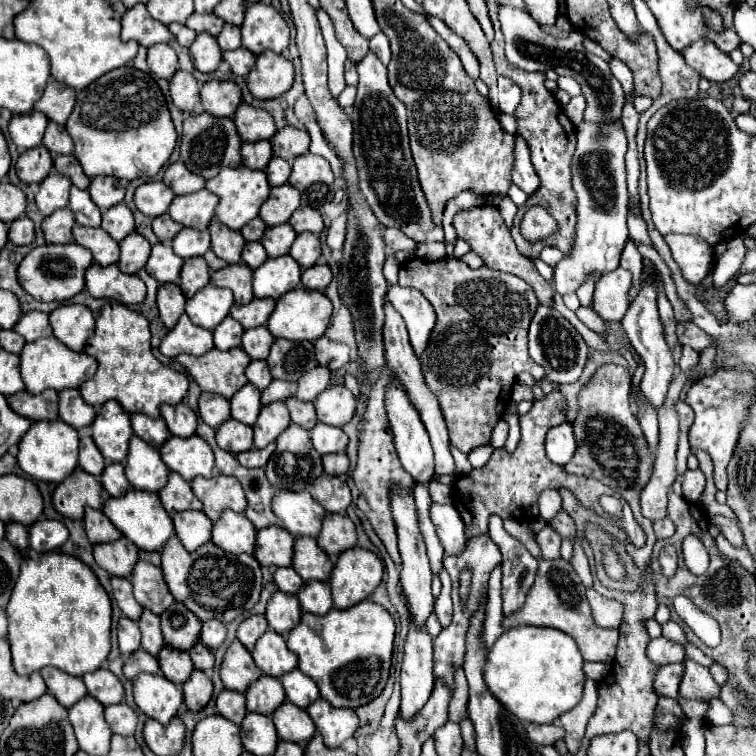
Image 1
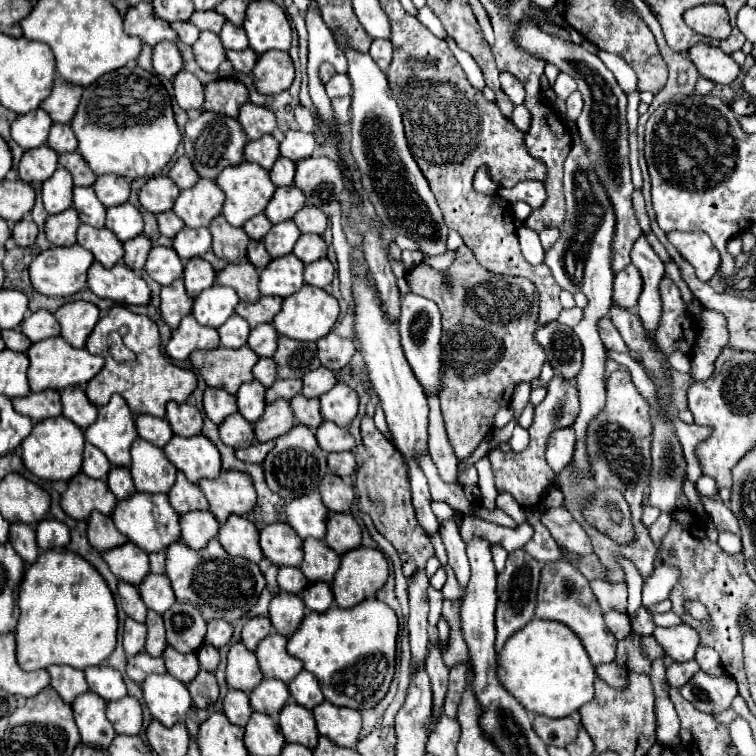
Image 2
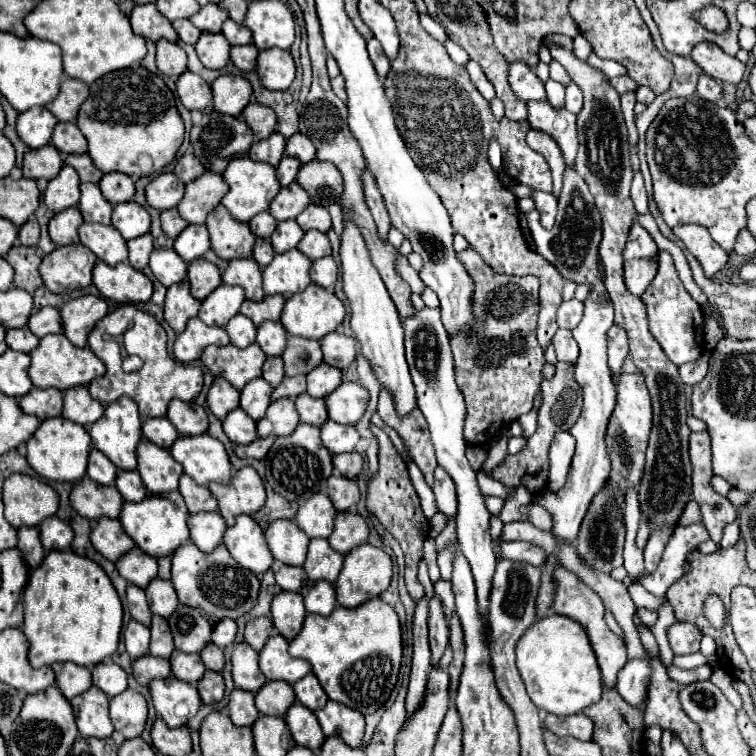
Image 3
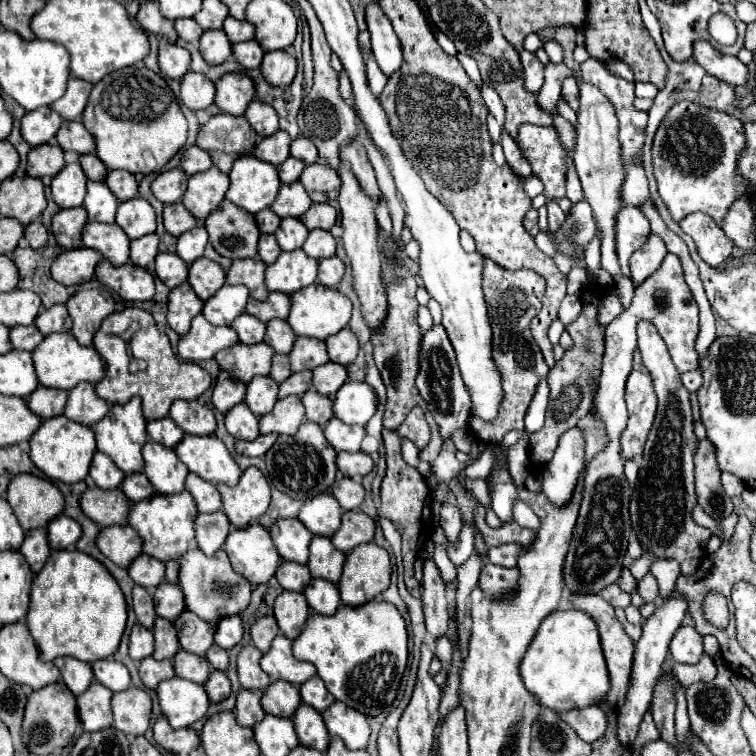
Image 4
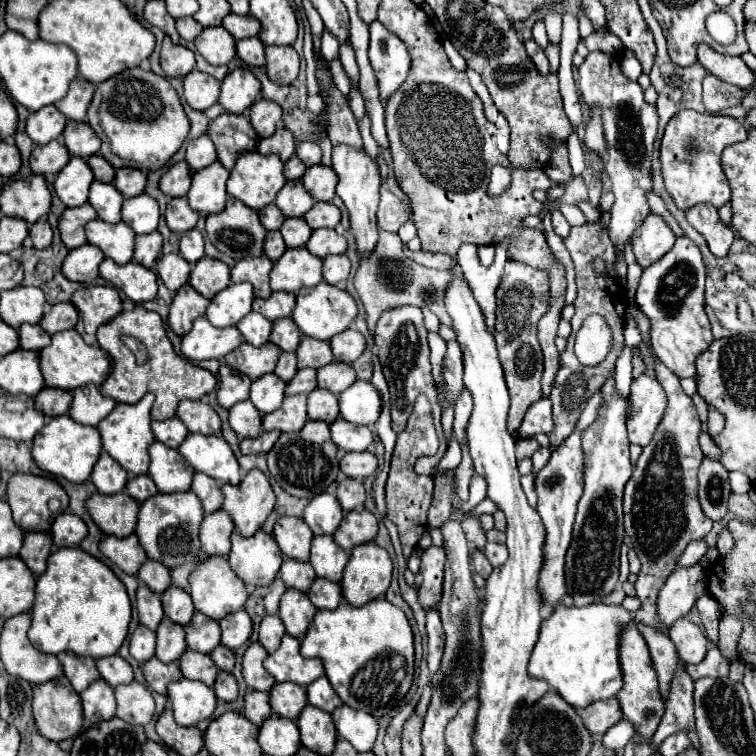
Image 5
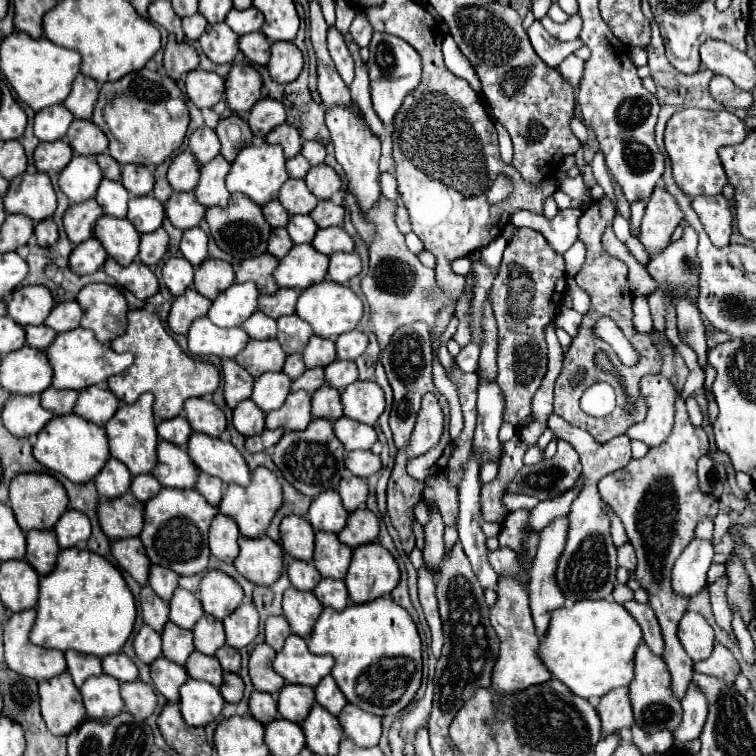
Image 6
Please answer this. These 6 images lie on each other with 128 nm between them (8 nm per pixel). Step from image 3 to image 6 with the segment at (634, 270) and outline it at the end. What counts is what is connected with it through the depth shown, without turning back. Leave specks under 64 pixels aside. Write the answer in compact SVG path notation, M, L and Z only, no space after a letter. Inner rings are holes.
M656 188L652 192L638 234L638 240L650 256L662 252L670 244L670 236L682 222L682 216L684 214L680 212L676 200L664 188Z

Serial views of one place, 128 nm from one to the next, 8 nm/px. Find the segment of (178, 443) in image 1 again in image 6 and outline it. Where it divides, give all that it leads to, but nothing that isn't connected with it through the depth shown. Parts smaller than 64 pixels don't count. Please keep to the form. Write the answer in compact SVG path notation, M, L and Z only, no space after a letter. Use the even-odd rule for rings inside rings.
M192 432L188 440L188 454L202 472L220 478L226 484L248 486L250 482L250 470L232 442Z

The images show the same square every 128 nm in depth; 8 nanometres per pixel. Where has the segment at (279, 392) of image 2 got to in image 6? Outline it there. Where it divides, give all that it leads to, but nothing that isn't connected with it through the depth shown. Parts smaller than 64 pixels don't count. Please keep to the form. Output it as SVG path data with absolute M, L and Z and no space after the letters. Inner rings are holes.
M310 368L310 370L306 370L300 378L296 378L294 382L292 382L292 386L290 386L290 390L292 392L296 392L296 390L306 390L306 392L316 392L320 386L324 384L324 370L322 368Z

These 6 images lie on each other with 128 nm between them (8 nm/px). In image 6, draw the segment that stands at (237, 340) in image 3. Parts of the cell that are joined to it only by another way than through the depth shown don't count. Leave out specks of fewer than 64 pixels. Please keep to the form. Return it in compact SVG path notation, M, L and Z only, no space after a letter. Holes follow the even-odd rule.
M254 312L242 326L252 340L270 340L276 338L276 320L268 318L262 312Z

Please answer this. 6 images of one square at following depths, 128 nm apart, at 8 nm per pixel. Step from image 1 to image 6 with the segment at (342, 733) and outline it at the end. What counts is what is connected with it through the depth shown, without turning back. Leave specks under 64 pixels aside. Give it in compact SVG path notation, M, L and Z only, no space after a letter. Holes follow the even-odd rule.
M346 704L338 716L344 734L360 748L372 748L380 740L380 718L372 716L354 704Z

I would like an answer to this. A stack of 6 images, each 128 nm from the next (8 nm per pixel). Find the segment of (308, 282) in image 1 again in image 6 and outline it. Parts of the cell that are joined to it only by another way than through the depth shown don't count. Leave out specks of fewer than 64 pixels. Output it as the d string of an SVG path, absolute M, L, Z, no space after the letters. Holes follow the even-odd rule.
M336 252L336 254L330 256L328 276L336 284L346 284L350 278L360 274L360 270L362 270L362 262L360 262L356 252L348 252L348 254Z

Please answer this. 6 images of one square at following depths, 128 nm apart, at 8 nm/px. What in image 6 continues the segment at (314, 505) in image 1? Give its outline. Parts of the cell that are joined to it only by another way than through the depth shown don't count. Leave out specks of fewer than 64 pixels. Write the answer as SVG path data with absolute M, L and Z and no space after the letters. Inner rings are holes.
M334 490L322 492L308 508L308 520L314 530L340 532L346 524L348 512L340 504L340 496Z

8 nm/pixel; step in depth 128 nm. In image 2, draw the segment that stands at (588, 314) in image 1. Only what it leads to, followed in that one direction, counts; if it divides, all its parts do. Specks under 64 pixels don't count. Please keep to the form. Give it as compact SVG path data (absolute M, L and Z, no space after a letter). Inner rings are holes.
M574 306L574 308L563 309L557 321L560 322L560 324L574 328L582 318L583 310L578 308L578 306ZM608 318L606 320L600 320L598 328L600 328L600 338L604 340L606 348L612 348L612 350L616 350L618 353L631 353L626 344L624 344L620 332L614 328L614 324Z

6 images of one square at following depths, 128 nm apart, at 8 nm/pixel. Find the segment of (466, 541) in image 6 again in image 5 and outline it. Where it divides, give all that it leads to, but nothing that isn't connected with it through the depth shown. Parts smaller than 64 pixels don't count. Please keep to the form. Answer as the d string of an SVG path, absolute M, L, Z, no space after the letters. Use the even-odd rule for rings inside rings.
M474 550L474 554L472 554L472 556L474 556L474 558L472 558L472 564L474 564L476 572L478 572L482 578L488 578L488 576L492 574L492 566L490 566L488 558L484 556L484 552Z

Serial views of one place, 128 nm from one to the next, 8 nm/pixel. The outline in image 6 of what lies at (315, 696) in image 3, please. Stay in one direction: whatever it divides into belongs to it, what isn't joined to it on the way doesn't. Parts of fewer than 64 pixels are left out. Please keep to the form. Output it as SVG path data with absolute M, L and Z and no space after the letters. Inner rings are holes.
M326 676L324 680L320 680L320 684L314 688L314 694L316 694L316 702L334 716L338 716L340 710L346 706L346 698L336 686L332 676Z

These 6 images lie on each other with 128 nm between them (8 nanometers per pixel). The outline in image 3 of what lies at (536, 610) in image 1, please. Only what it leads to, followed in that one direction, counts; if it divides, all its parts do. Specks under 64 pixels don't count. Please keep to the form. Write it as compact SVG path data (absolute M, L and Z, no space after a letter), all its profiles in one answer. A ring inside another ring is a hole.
M556 568L556 576L554 576L554 584L556 584L556 592L554 592L554 602L552 602L552 612L554 614L562 614L568 616L576 622L582 624L582 628L588 634L590 646L596 654L598 660L598 668L602 672L602 682L608 686L616 686L616 674L620 672L620 668L628 662L626 658L626 648L624 648L624 640L620 636L616 636L604 622L604 604L600 600L600 596L596 592L592 592L592 588L588 588L574 572L568 572L566 568Z

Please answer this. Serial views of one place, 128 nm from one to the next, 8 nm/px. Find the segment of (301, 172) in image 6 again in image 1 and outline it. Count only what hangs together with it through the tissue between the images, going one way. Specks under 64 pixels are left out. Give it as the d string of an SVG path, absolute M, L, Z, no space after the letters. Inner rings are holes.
M274 156L274 158L268 162L268 166L266 166L264 172L266 172L266 176L268 176L268 184L270 184L270 186L282 186L282 184L288 180L292 168L290 168L288 162L284 162L284 158Z

